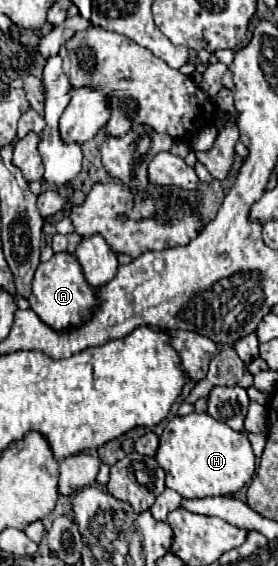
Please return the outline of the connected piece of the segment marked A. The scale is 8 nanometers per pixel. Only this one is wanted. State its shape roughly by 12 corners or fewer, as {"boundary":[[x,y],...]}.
{"boundary":[[72,254],[38,266],[28,302],[54,330],[98,304]]}

